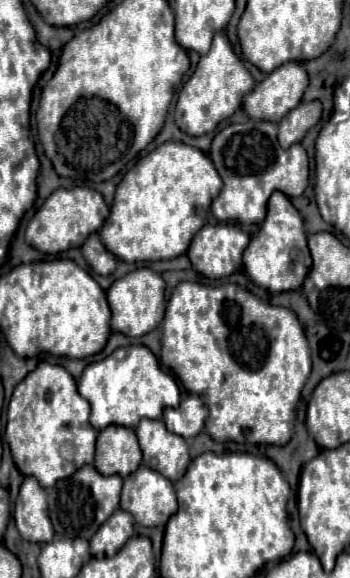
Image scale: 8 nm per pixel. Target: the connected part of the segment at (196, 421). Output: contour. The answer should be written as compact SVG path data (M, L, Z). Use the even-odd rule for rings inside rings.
M197 394L185 396L185 398L181 400L179 412L181 412L181 416L189 422L189 424L187 424L187 432L181 434L181 436L185 436L185 438L189 438L189 436L193 436L193 434L199 434L201 428L203 428L205 418L207 418L207 414L209 414L207 406L203 404L203 400L201 400Z

